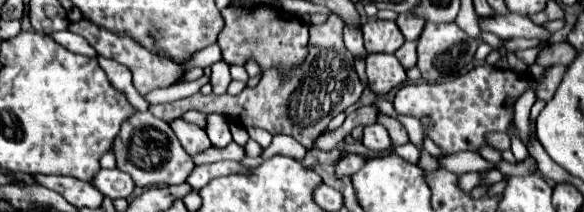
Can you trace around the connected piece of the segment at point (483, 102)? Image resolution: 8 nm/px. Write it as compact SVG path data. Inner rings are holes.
M488 63L474 67L470 73L456 77L452 81L440 81L440 83L408 83L404 85L394 99L394 109L402 115L432 117L432 133L428 137L440 145L446 153L458 153L458 151L476 151L484 147L484 135L490 131L508 131L508 125L514 119L514 109L508 109L504 101L508 97L518 99L530 85L536 87L538 99L550 101L556 87L562 81L566 67L554 65L546 71L546 77L538 81L530 81L528 75L520 75L516 71L504 71L498 67L492 67Z

